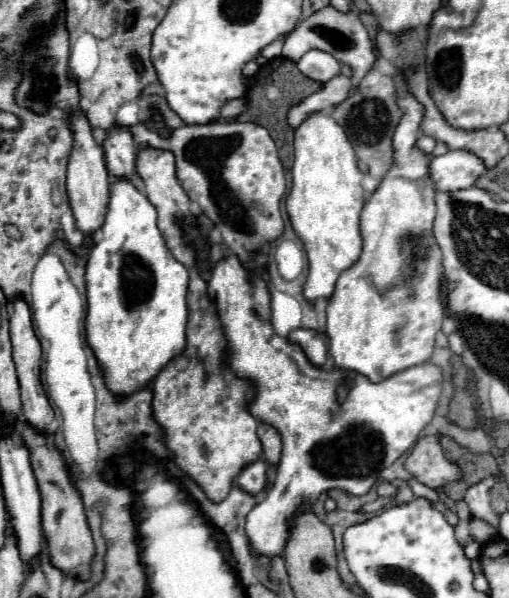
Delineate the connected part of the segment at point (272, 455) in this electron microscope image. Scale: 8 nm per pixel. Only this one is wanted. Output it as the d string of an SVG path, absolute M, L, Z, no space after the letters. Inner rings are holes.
M259 423L257 435L259 435L259 441L263 445L263 459L269 465L277 465L279 457L281 457L281 437L279 437L279 433L271 425Z

